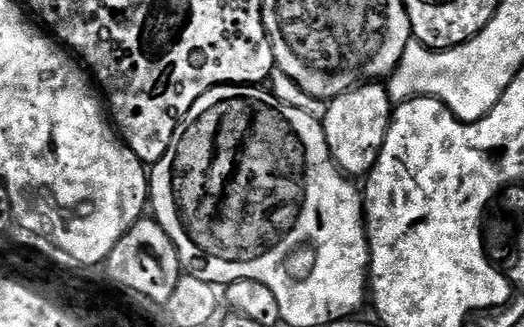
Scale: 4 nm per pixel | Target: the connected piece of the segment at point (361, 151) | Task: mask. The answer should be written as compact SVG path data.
M358 83L327 104L326 115L321 118L324 135L328 139L330 154L339 169L351 179L362 179L370 174L384 139L388 135L392 112L392 93L382 83Z

